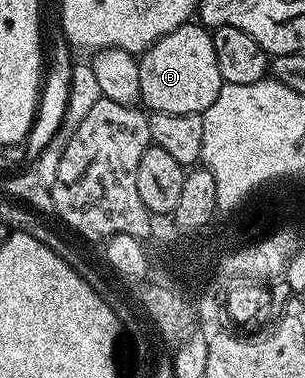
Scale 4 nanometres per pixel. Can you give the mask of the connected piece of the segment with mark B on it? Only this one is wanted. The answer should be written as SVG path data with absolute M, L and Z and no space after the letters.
M188 23L169 31L149 46L138 58L138 63L141 75L139 99L151 113L203 114L224 85L221 71L217 71L211 33L199 23Z

